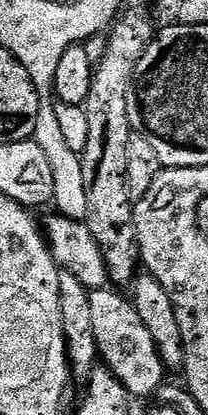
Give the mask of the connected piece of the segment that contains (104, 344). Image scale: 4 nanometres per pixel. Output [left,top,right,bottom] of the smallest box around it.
[90,289,168,396]

